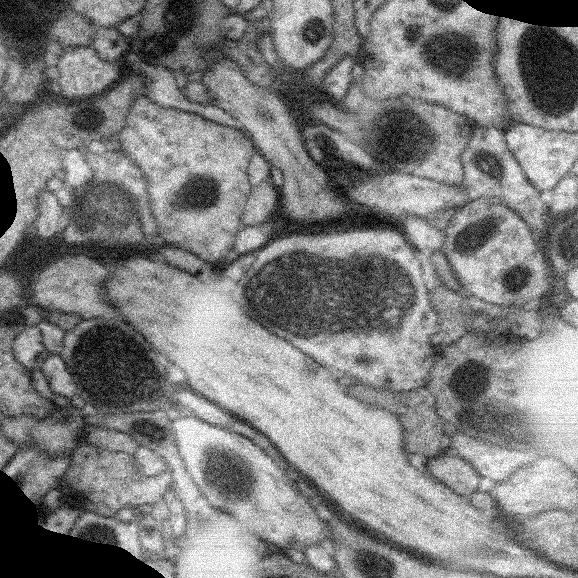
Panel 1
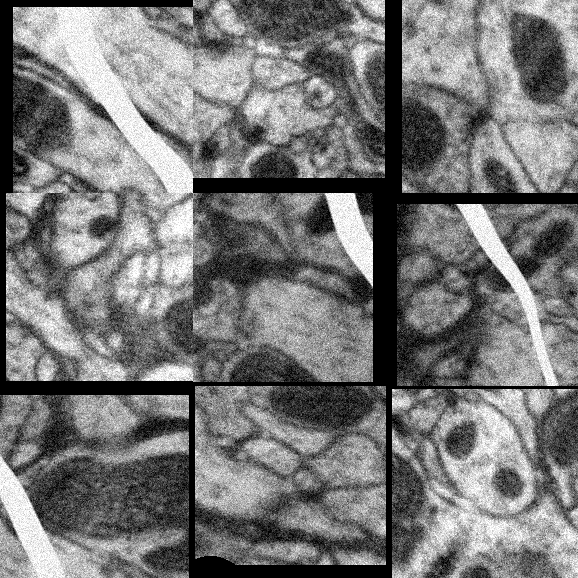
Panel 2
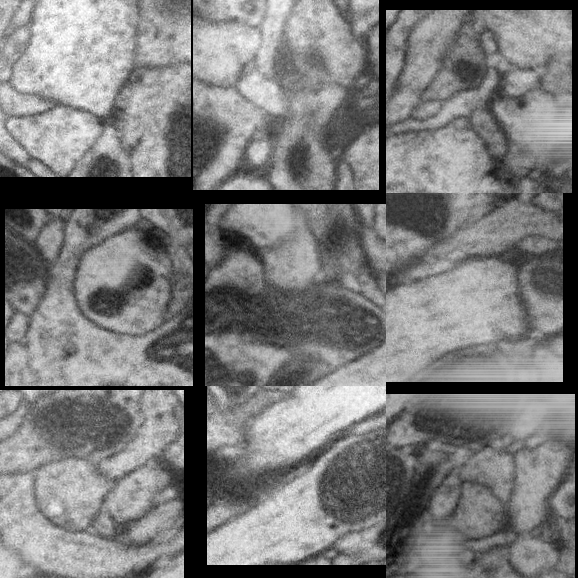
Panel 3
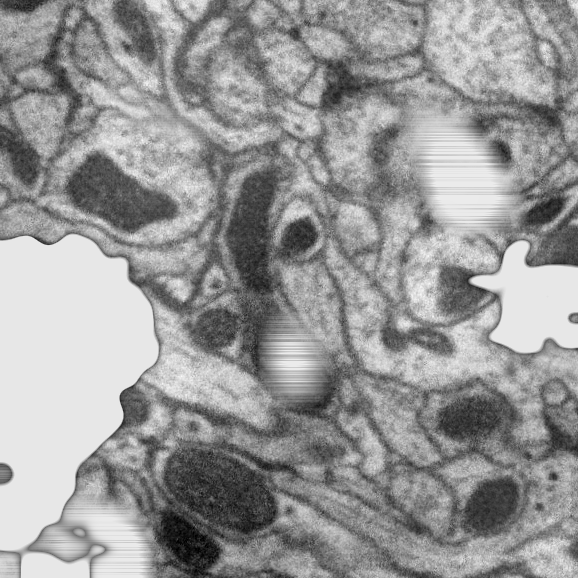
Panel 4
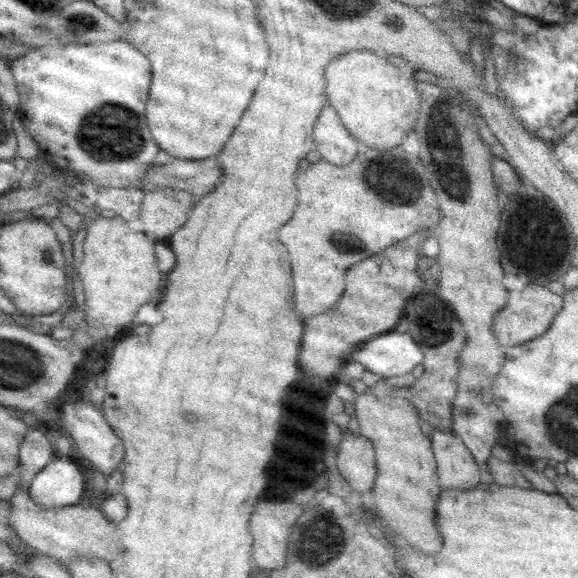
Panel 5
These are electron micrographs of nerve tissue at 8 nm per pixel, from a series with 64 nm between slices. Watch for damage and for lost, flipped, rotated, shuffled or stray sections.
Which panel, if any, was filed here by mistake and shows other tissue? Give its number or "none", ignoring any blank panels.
5

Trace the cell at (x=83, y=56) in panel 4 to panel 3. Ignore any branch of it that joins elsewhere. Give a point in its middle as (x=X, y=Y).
(x=466, y=68)

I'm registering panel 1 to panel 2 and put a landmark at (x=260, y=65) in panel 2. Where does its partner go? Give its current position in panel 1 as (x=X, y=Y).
(x=86, y=431)

